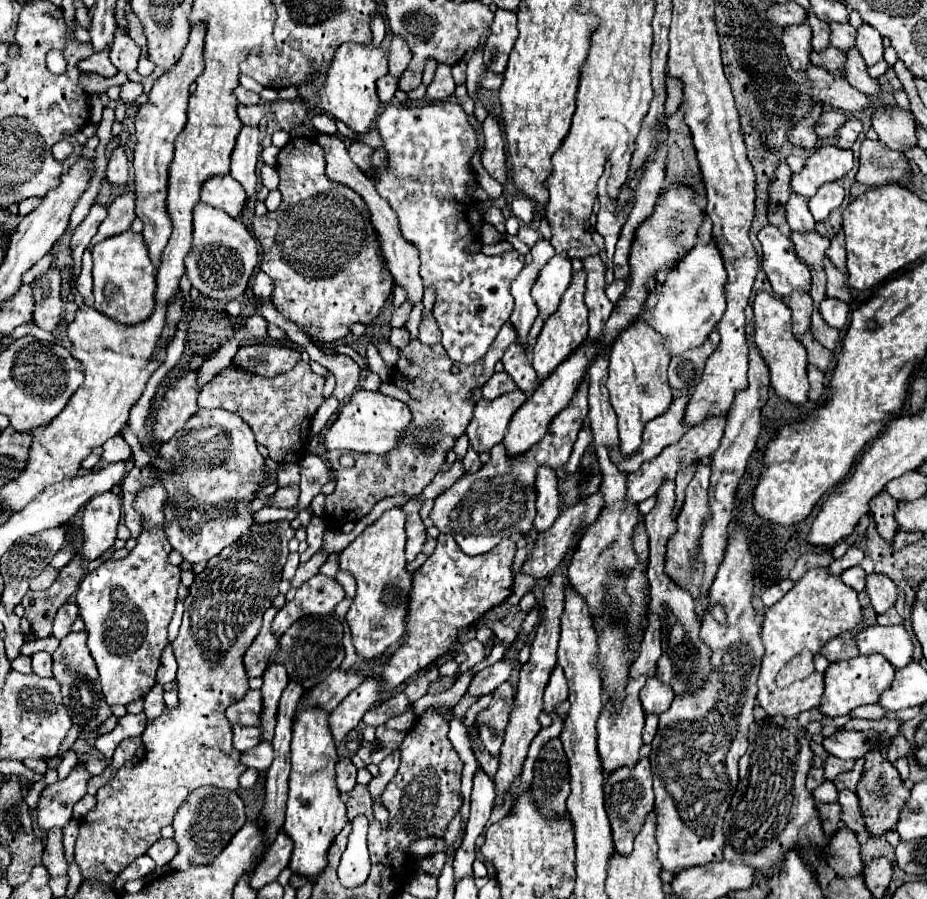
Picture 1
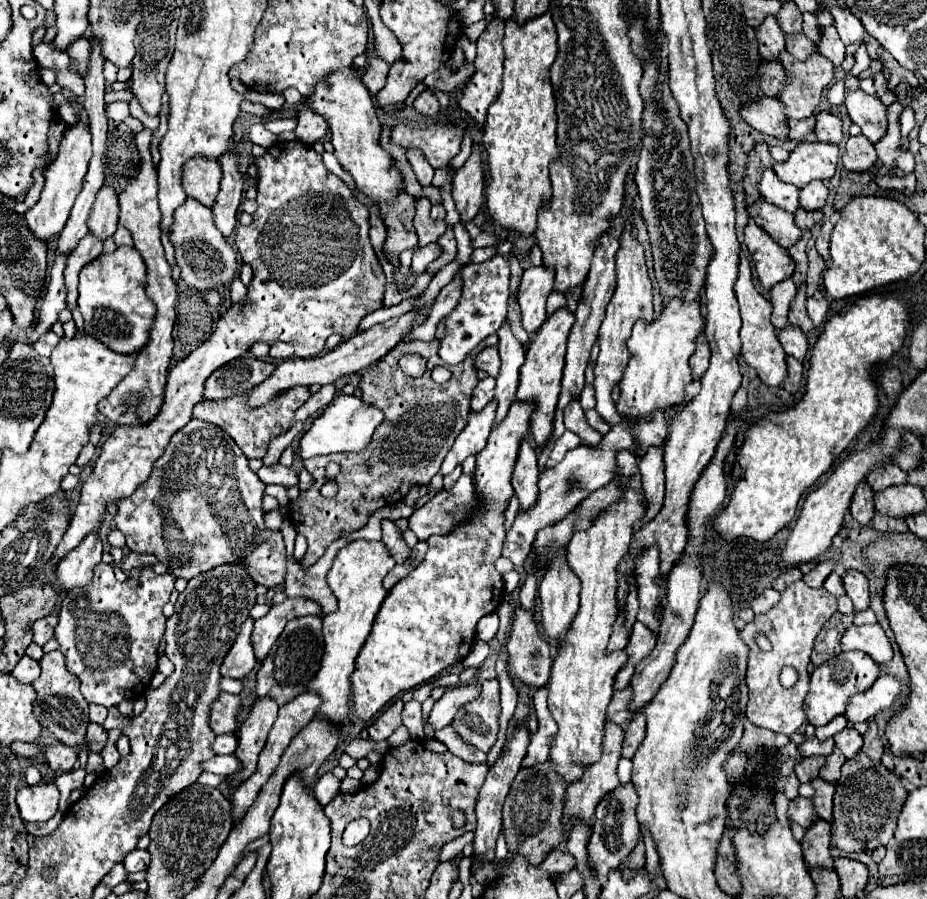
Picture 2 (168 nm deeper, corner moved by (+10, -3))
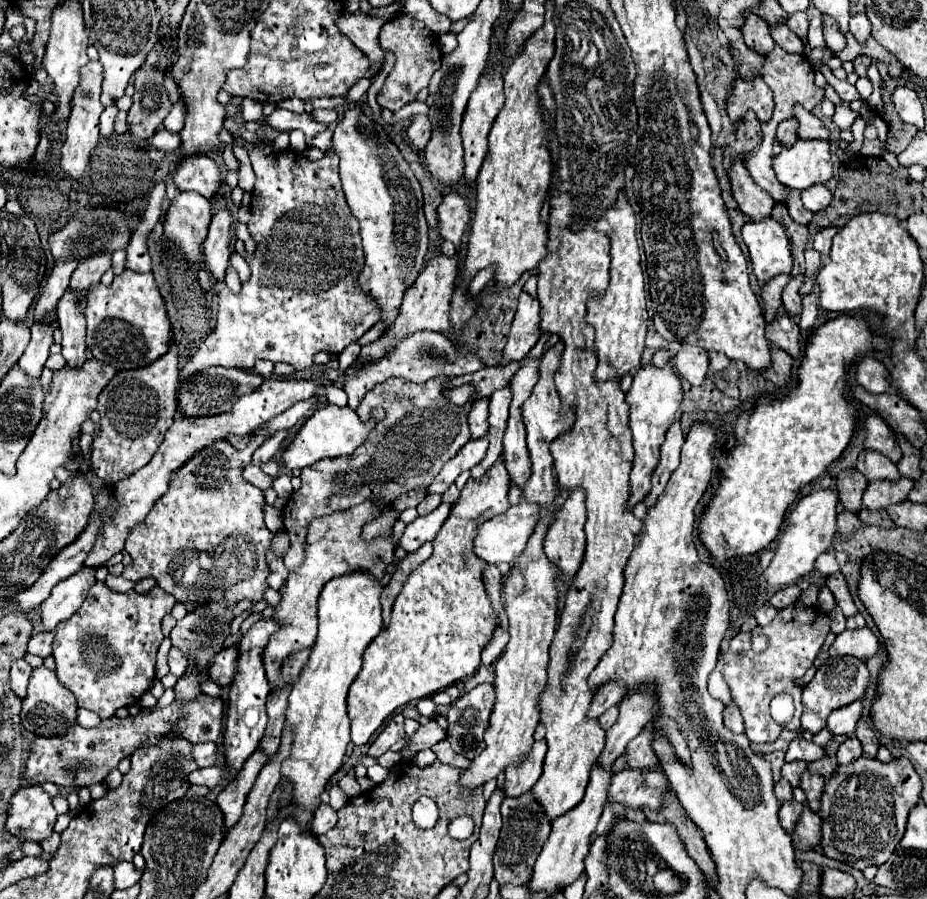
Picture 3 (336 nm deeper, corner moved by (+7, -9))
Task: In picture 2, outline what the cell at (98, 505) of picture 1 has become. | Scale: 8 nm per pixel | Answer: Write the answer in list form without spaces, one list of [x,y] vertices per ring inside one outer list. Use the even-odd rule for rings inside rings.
[[[89,535],[81,547],[73,549],[57,567],[57,585],[63,591],[71,591],[75,587],[85,587],[91,581],[93,567],[101,563],[101,539],[99,535]]]

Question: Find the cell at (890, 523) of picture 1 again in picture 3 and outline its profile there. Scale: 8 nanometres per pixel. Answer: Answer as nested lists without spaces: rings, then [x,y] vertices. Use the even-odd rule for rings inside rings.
[[[842,471],[838,475],[836,489],[840,493],[840,503],[850,511],[858,513],[862,509],[862,493],[868,487],[868,481],[862,477],[860,471]]]

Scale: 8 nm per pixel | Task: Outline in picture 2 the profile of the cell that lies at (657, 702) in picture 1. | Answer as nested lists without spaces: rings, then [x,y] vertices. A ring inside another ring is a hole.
[[[629,687],[623,691],[615,691],[611,697],[611,703],[607,707],[607,715],[605,719],[617,725],[623,725],[625,721],[633,719],[633,711],[629,711]]]

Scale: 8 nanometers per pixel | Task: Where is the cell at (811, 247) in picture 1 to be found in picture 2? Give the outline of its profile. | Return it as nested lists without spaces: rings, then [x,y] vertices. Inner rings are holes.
[[[759,199],[753,205],[747,205],[747,211],[749,211],[751,219],[759,227],[763,227],[785,249],[801,237],[801,229],[797,229],[797,225],[793,223],[793,213],[783,211],[775,205],[767,203],[765,199]]]

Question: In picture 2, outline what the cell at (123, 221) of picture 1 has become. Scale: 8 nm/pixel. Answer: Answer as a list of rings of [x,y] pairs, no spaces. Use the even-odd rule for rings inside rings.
[[[87,235],[85,239],[81,239],[81,243],[73,251],[73,255],[69,255],[67,267],[65,267],[65,289],[67,289],[65,305],[69,311],[73,311],[73,307],[77,305],[77,275],[79,275],[79,271],[87,263],[97,259],[101,255],[101,249],[103,249],[103,243],[93,243],[93,239],[89,239],[89,235]]]

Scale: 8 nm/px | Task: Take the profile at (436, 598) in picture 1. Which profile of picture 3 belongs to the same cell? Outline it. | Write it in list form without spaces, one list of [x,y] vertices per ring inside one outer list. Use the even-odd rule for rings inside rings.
[[[500,455],[500,461],[496,461],[480,481],[468,479],[450,517],[434,539],[432,557],[410,573],[394,601],[388,627],[368,645],[364,669],[358,673],[348,693],[354,745],[368,743],[374,731],[398,707],[476,673],[480,653],[492,639],[498,617],[484,589],[482,571],[486,569],[486,561],[474,555],[474,539],[476,529],[484,521],[510,509],[508,489],[510,475]]]

